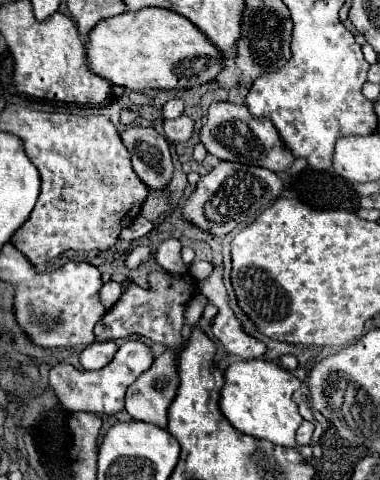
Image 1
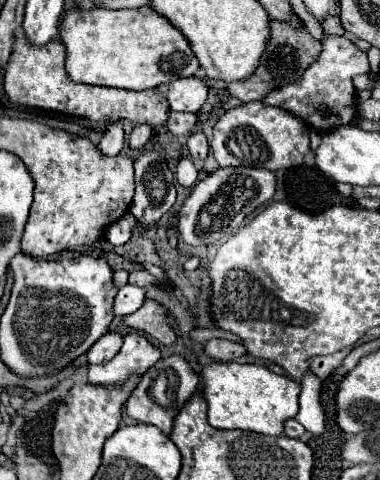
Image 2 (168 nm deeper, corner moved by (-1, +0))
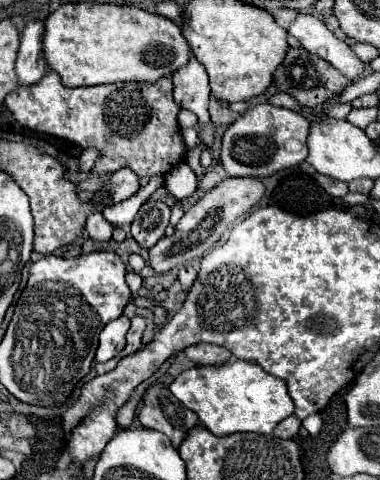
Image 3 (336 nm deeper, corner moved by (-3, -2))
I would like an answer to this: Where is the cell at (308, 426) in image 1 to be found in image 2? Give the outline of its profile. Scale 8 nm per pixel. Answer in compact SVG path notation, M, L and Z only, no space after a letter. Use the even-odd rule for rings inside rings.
M290 418L284 422L284 434L288 438L300 438L304 434L304 426L300 422L296 422L294 418Z

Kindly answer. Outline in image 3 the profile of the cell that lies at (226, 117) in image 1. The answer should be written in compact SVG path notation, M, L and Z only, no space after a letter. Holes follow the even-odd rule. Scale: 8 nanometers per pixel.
M268 102L250 106L224 132L220 162L228 172L228 176L256 176L256 178L272 176L308 158L308 144L306 144L308 130L310 130L310 122L298 112L272 106Z

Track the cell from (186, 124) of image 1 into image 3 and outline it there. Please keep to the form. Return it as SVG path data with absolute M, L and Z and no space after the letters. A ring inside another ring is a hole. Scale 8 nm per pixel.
M180 110L178 124L180 124L180 128L196 128L198 126L198 118L190 110Z

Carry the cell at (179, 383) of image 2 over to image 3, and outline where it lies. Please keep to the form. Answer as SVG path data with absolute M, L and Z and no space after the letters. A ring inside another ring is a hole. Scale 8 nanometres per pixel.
M152 384L146 390L138 420L144 428L166 434L172 440L174 448L178 448L186 432L198 424L196 414L192 414L192 410L186 410L186 406L180 406L180 402L172 398L168 384Z

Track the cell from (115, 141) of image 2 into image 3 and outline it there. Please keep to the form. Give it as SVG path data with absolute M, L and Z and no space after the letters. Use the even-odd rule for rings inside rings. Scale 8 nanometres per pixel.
M86 148L82 152L82 158L80 158L80 172L90 172L90 168L94 168L98 158L100 158L100 150L98 148Z

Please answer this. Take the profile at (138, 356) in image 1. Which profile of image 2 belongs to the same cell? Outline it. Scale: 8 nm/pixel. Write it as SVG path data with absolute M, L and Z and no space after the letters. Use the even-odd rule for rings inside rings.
M136 332L126 334L124 346L110 362L90 366L88 382L90 384L122 384L122 380L126 380L126 376L130 376L134 368L138 368L138 372L146 372L158 360L160 360L160 350L152 346L146 340L146 336Z

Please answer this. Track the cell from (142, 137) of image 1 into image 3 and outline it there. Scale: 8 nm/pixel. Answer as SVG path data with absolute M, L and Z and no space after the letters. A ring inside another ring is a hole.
M148 200L140 206L134 222L132 222L132 236L134 240L144 246L152 248L162 236L170 220L170 206L160 200Z

